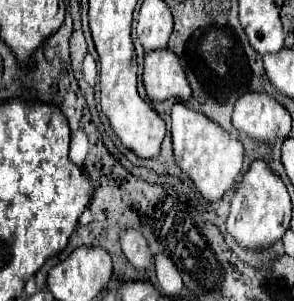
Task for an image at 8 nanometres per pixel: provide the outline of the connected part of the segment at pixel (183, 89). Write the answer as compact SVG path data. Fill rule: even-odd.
M170 50L146 52L144 88L152 102L164 102L168 98L188 102L192 96L182 66L178 64L178 56L172 56Z

